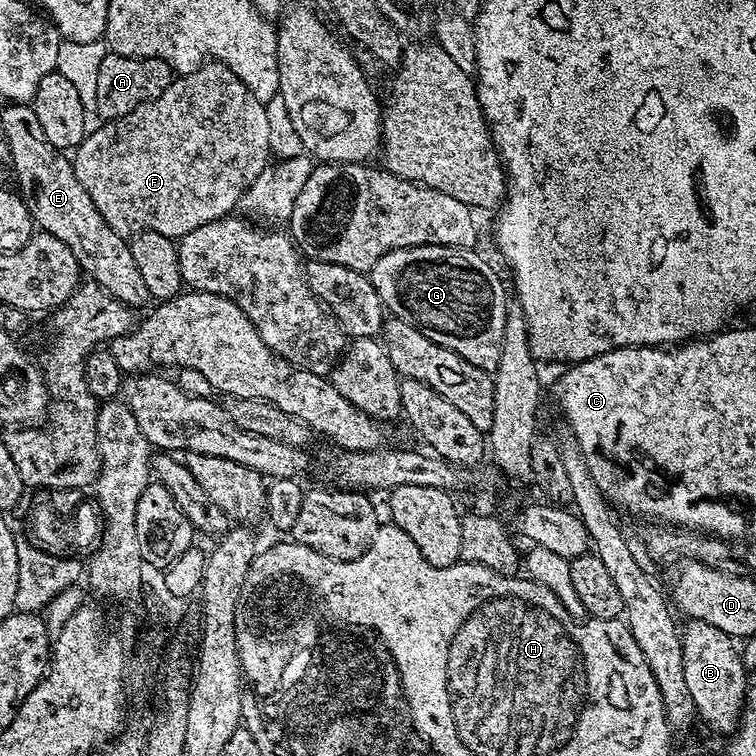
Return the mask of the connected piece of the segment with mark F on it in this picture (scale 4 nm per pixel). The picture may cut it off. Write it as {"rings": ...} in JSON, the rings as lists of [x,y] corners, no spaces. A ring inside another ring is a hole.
{"rings":[[[219,62],[204,64],[198,70],[194,70],[185,76],[177,75],[169,88],[160,97],[138,106],[136,110],[126,114],[120,120],[104,122],[99,126],[101,128],[93,127],[85,135],[83,142],[74,149],[71,162],[78,182],[82,182],[82,190],[86,190],[86,194],[90,194],[90,202],[94,202],[98,214],[102,214],[104,221],[119,236],[125,238],[131,237],[138,232],[157,232],[158,234],[179,238],[190,234],[190,230],[198,230],[198,226],[206,226],[215,220],[224,219],[237,207],[244,192],[254,182],[258,174],[262,173],[263,168],[270,163],[269,123],[266,122],[264,103],[225,64]]]}

